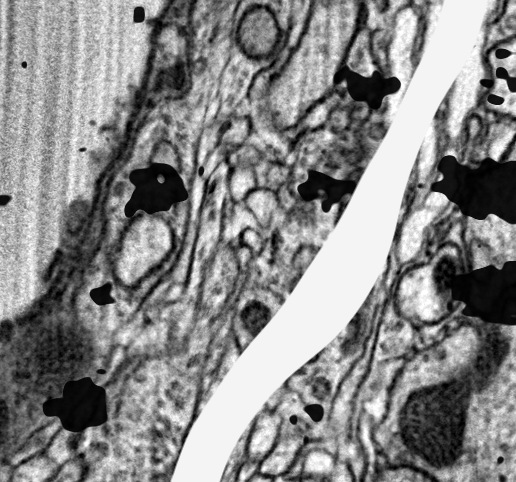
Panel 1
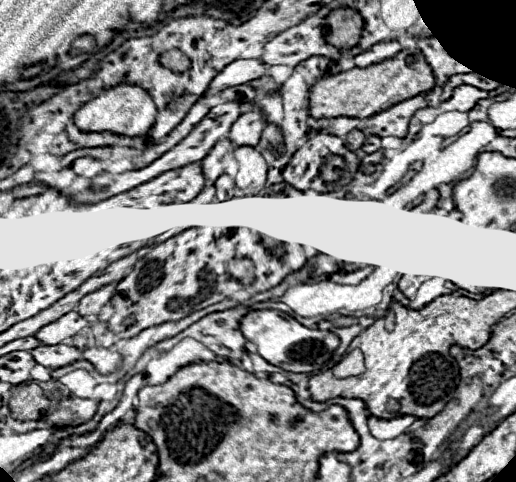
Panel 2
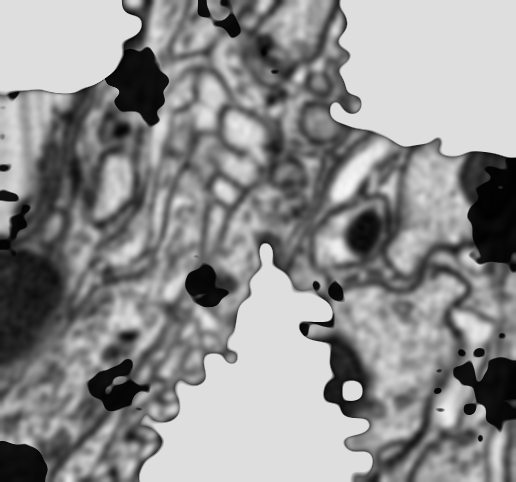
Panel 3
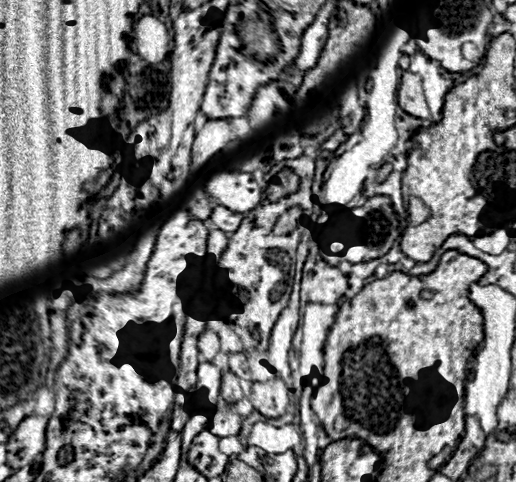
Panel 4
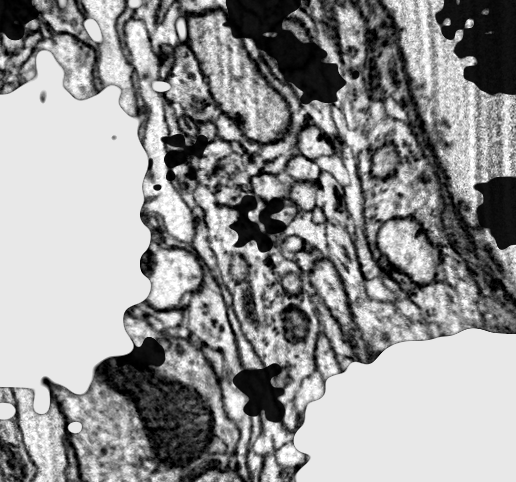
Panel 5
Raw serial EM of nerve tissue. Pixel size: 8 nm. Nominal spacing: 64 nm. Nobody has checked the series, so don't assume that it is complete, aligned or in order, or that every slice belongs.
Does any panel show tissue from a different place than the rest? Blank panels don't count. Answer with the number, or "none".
none

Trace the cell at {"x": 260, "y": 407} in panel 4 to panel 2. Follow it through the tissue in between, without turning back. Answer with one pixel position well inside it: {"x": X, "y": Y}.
{"x": 107, "y": 362}

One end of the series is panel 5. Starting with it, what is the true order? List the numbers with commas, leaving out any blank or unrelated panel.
5, 1, 2, 4, 3

